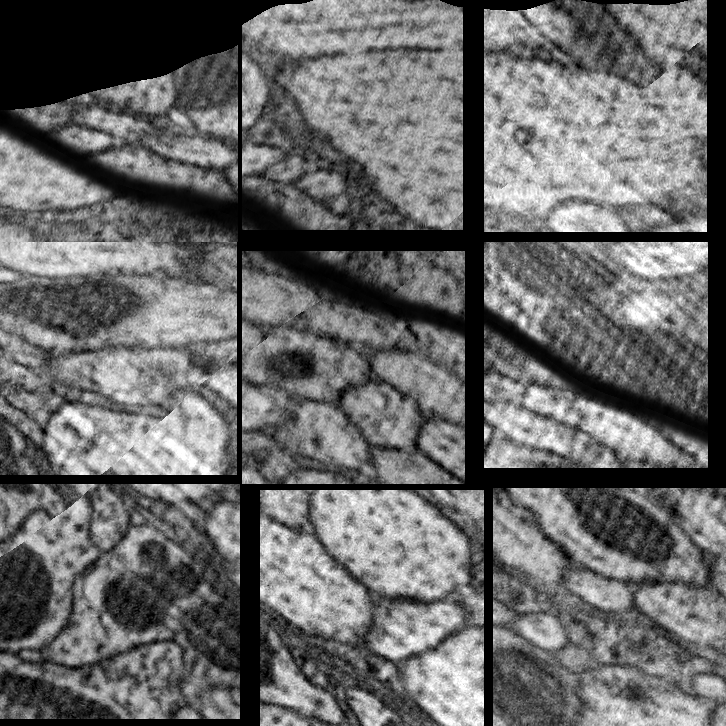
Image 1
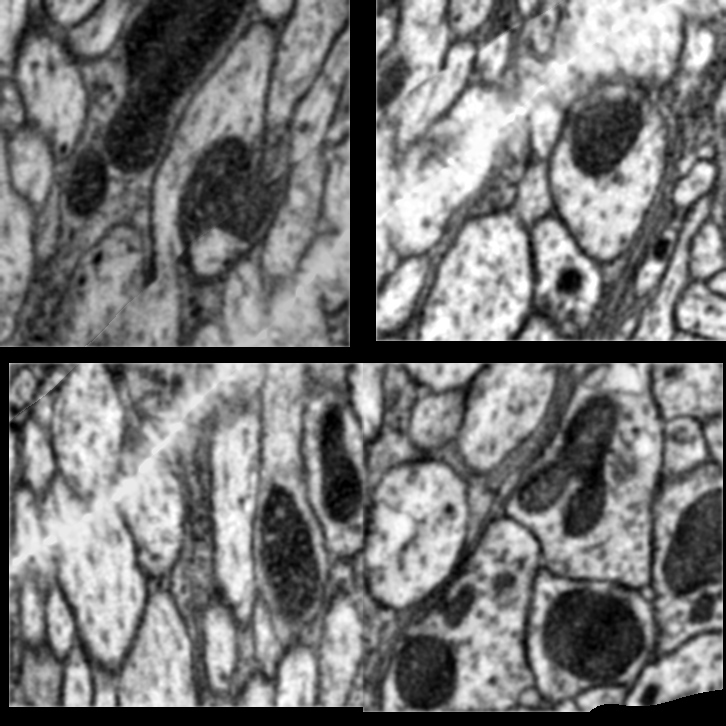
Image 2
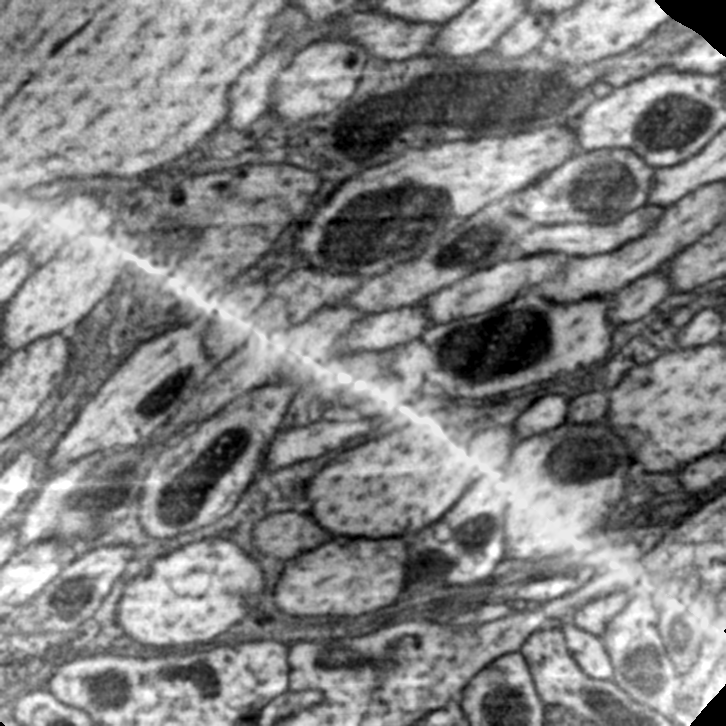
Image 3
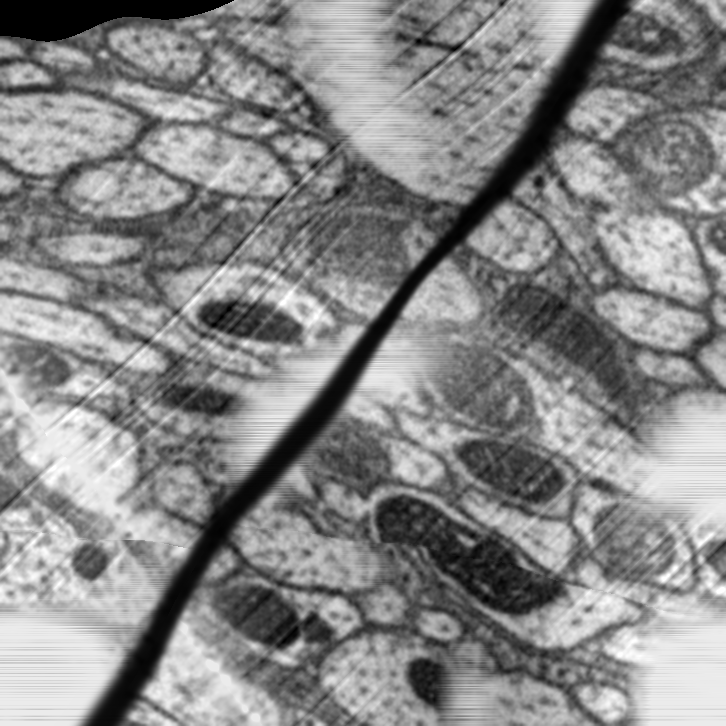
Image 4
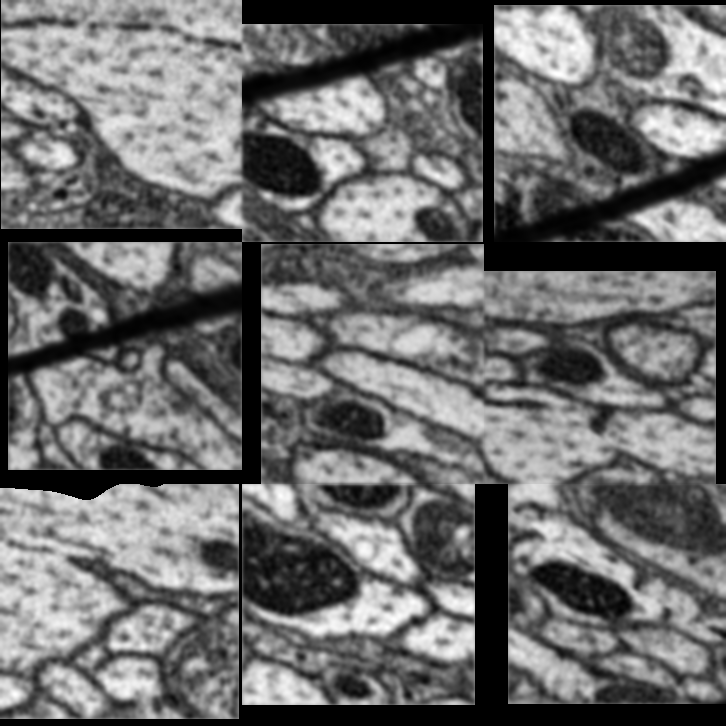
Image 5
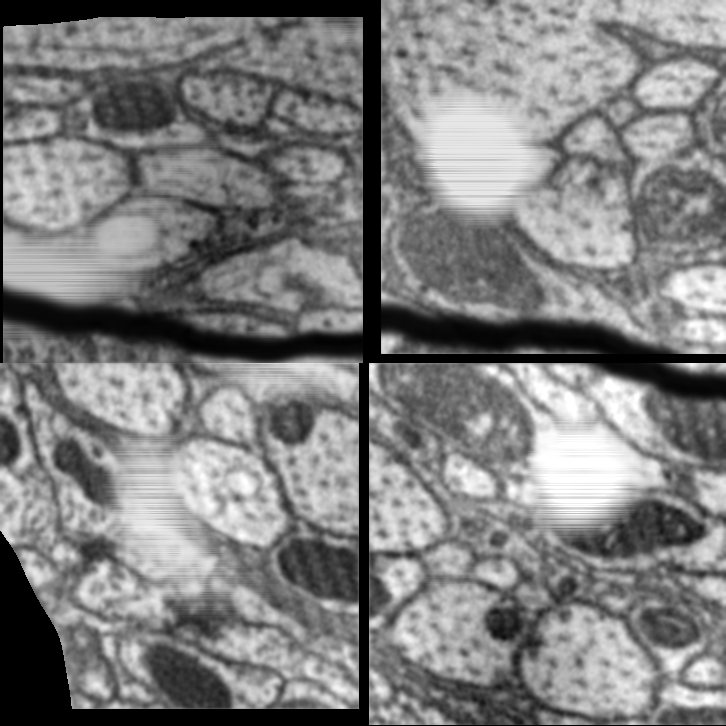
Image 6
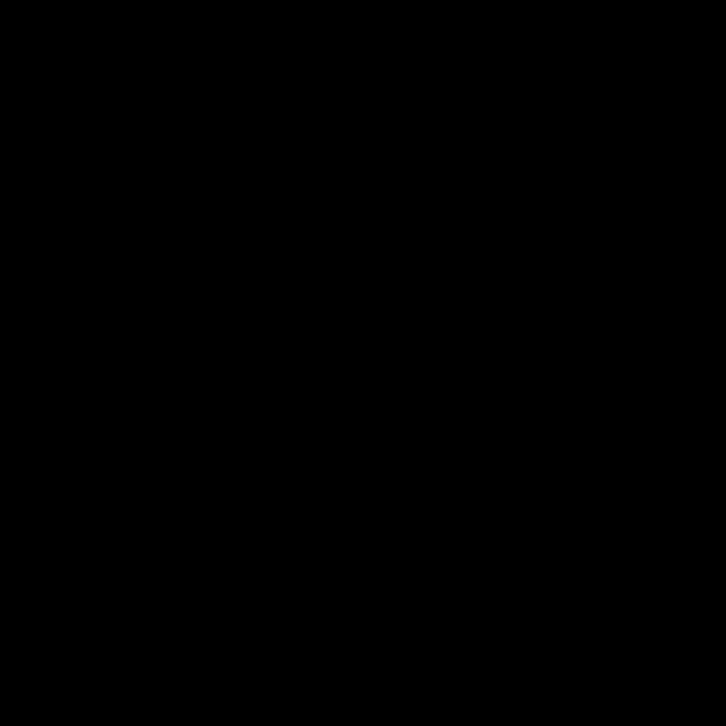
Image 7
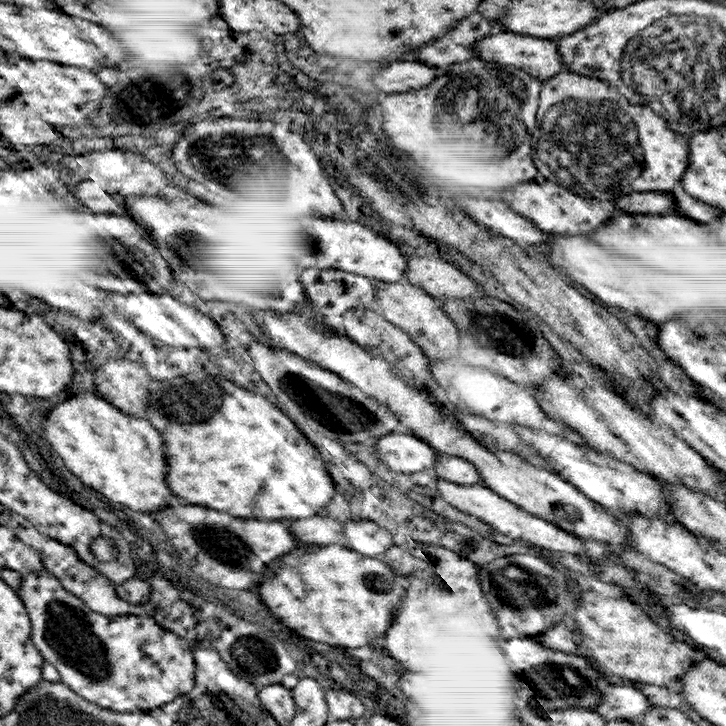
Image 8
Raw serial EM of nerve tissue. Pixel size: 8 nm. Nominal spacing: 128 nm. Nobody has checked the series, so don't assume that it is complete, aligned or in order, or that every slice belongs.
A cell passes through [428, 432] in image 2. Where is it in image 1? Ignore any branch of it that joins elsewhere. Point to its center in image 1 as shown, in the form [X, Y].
[283, 495]

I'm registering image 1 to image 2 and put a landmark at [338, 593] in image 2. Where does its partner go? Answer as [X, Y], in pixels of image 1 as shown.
[56, 355]

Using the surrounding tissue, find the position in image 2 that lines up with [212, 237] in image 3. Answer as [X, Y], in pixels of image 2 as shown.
[142, 301]

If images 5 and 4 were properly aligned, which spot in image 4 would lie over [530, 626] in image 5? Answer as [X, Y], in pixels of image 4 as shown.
[225, 363]

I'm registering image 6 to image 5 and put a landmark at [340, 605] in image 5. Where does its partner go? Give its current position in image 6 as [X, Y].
[667, 547]

